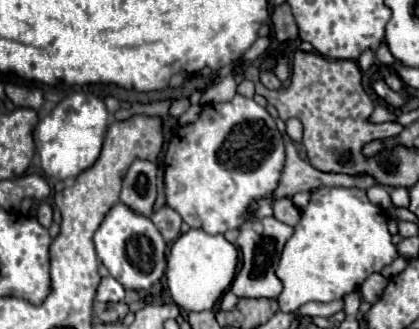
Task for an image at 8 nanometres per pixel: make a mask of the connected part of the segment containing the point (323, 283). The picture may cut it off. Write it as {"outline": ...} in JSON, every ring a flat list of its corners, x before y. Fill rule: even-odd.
{"outline":[[321,186,311,192,307,206,301,208,295,234,283,248,277,266,277,276,283,282,279,308,281,312,293,312,313,300,339,300,357,290,369,274,389,266,395,258,399,258,399,252,387,230,387,212,371,204,365,190]]}

